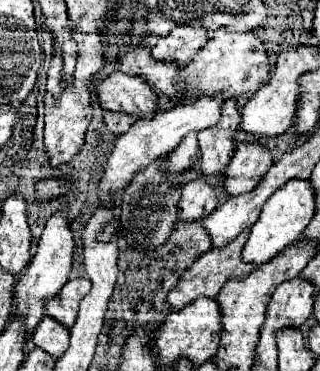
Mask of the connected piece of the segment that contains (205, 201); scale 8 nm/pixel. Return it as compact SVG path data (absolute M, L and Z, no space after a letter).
M202 177L188 181L182 185L182 199L178 203L182 221L198 221L208 217L218 207L218 197L212 185L208 185Z

